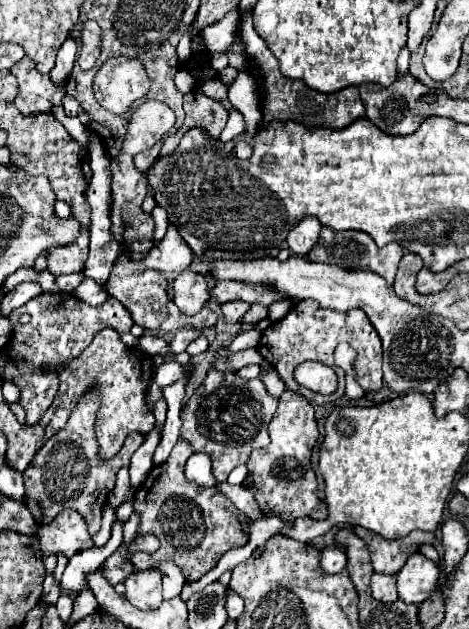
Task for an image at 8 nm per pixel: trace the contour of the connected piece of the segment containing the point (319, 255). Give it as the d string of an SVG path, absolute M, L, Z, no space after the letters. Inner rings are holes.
M324 226L322 232L320 232L320 238L316 242L316 246L308 254L308 260L310 262L334 264L334 266L342 266L342 268L348 268L348 270L370 270L370 272L380 274L388 282L388 286L392 286L402 254L404 254L404 250L400 248L398 242L390 242L384 248L378 248L376 242L366 232L360 232L360 230L336 232L336 230Z

